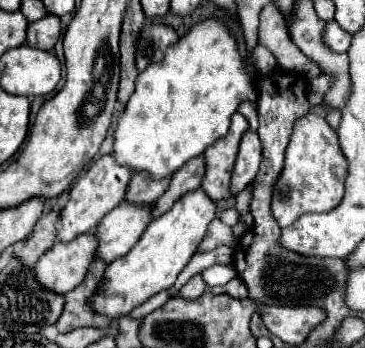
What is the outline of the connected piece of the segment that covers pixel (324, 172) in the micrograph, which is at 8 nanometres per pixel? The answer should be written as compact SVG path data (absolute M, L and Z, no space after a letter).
M316 113L302 117L294 127L282 173L272 191L272 215L278 225L290 227L304 213L332 211L344 197L346 173L348 165L340 151L336 131L326 123L324 117Z

